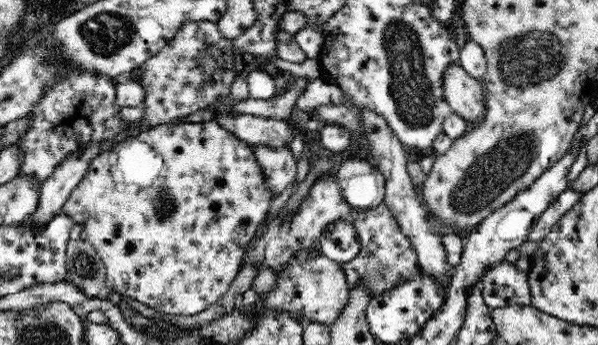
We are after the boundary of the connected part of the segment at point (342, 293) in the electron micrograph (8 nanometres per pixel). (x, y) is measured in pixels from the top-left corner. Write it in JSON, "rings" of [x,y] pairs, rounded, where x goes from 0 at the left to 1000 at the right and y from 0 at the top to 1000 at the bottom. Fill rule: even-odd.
{"rings":[[[538,739],[518,762],[492,757],[475,791],[468,791],[465,838],[445,855],[441,867],[445,884],[458,884],[465,896],[441,896],[441,901],[478,901],[482,913],[488,913],[488,925],[498,901],[508,907],[512,919],[522,919],[518,936],[538,936],[552,948],[572,913],[582,867],[585,867],[585,832],[579,820],[579,791],[572,786],[572,768]]]}

